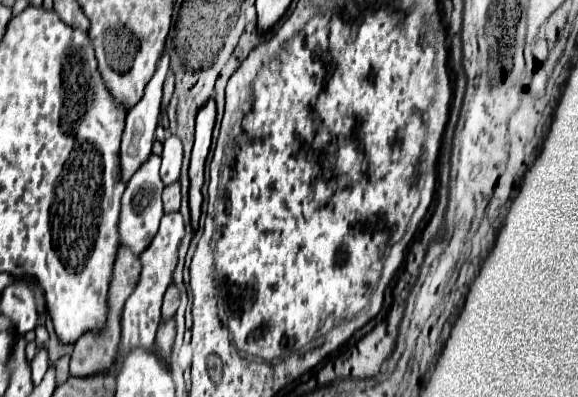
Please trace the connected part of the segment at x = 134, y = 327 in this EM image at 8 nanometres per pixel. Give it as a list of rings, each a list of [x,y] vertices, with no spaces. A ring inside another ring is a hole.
[[[168,213],[160,221],[160,229],[150,243],[150,247],[140,255],[142,259],[142,275],[138,281],[136,291],[128,297],[124,305],[124,315],[122,315],[122,339],[120,339],[120,351],[118,351],[118,361],[122,359],[122,353],[132,349],[132,347],[144,347],[152,349],[154,345],[154,335],[160,323],[160,307],[162,307],[162,297],[166,287],[172,283],[172,273],[178,265],[178,247],[184,237],[184,221],[180,213]]]

